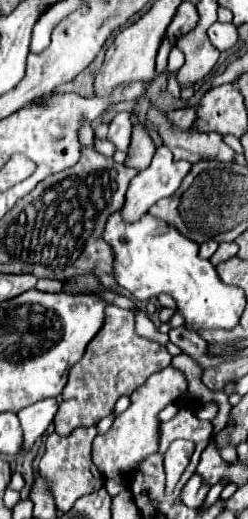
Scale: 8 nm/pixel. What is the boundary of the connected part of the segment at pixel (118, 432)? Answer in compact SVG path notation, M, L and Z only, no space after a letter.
M165 367L163 371L151 375L141 387L137 387L131 395L131 405L127 411L123 411L111 425L111 429L105 435L97 435L93 441L93 463L99 467L99 471L113 479L123 477L135 471L135 467L155 453L159 449L159 437L161 437L161 421L159 411L165 409L169 403L173 403L179 395L183 395L187 389L185 375L175 367Z

